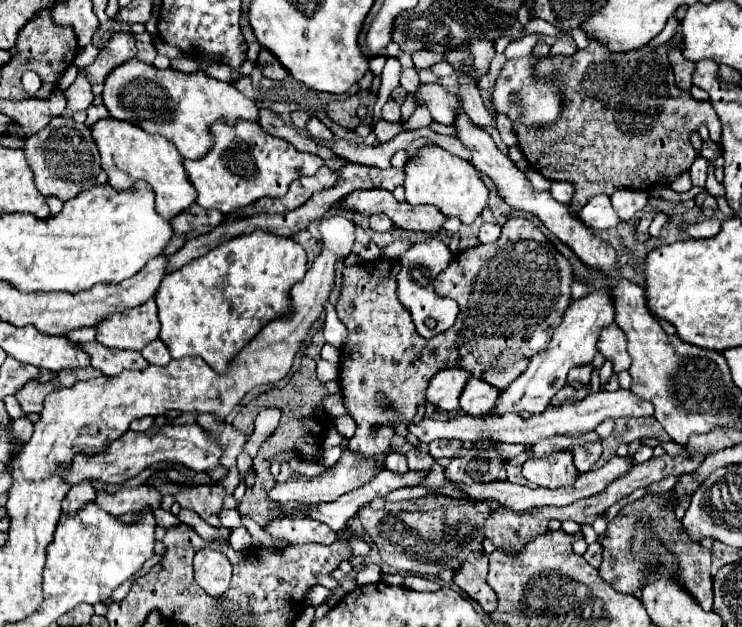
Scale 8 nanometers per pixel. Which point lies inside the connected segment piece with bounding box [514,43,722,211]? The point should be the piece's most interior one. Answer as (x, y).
(625, 126)

